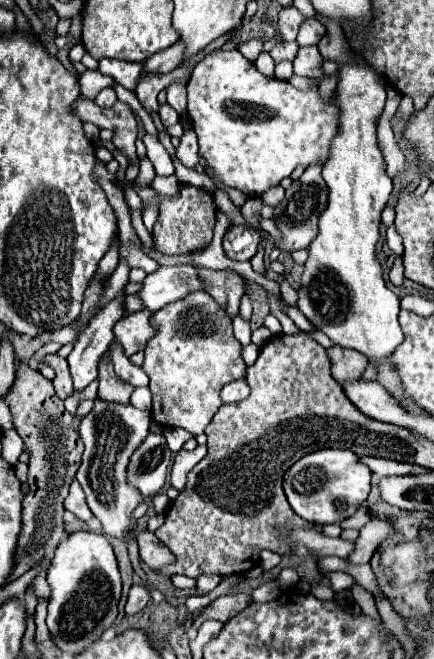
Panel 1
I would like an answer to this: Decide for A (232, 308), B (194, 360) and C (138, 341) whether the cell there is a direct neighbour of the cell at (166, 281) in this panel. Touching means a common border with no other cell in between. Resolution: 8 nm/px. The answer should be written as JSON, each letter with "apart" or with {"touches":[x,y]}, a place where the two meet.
{"A":{"touches":[199,273]},"B":{"touches":[179,299]},"C":{"touches":[148,309]}}

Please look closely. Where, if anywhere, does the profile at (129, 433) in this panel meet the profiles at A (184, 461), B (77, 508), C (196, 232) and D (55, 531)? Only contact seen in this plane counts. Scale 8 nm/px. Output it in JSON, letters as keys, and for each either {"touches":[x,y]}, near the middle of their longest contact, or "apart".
{"A":"apart","B":{"touches":[85,496]},"C":"apart","D":{"touches":[82,453]}}

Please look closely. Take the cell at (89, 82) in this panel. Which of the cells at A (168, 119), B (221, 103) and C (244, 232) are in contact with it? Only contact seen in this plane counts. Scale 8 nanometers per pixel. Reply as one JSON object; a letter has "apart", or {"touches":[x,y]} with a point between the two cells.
{"A":"apart","B":"apart","C":"apart"}

